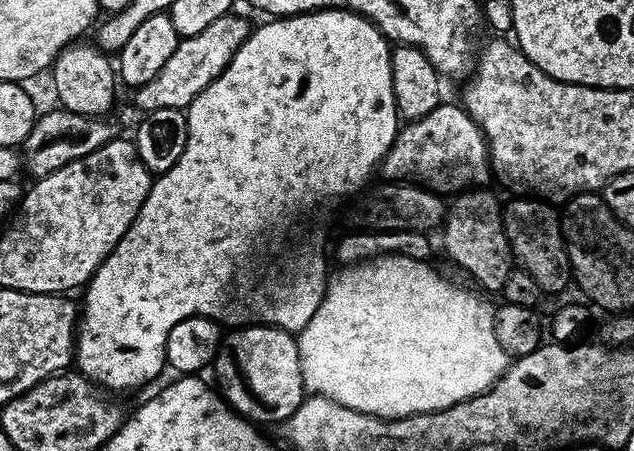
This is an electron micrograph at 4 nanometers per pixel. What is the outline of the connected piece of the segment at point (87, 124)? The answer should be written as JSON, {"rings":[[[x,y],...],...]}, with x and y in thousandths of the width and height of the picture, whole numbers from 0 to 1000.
{"rings":[[[87,237],[79,251],[66,248],[58,266],[54,268],[43,308],[36,315],[38,381],[41,386],[46,381],[49,388],[47,395],[52,397],[71,392],[80,379],[93,379],[93,370],[99,370],[118,353],[131,353],[131,344],[144,344],[144,335],[162,326],[169,315],[186,302],[188,286],[185,286],[183,273],[172,266],[170,257],[139,259],[131,253],[114,251],[98,237]]]}

